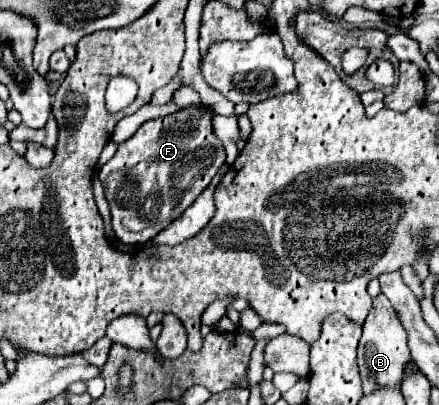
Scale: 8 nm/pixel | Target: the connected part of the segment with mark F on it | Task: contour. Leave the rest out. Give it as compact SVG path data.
M190 104L178 110L176 114L148 120L136 130L132 138L122 142L114 158L110 158L108 164L100 168L98 178L104 186L104 192L106 192L106 180L108 180L108 204L112 212L112 228L118 240L122 240L124 244L142 244L154 238L164 226L176 220L210 184L218 168L226 162L224 146L212 128L212 116L216 114L212 112L210 106Z

